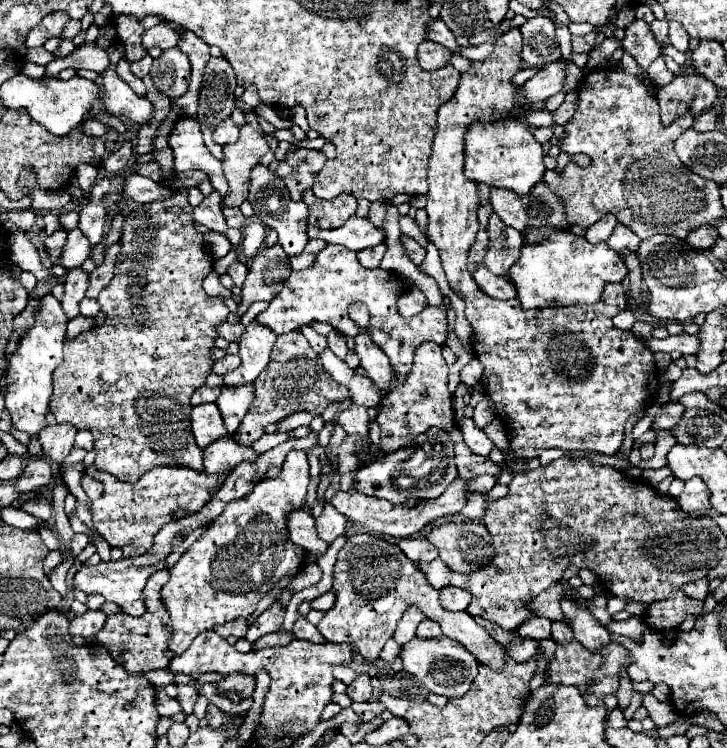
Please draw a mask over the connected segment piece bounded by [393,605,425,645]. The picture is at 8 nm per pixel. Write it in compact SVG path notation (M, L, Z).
M411 605L411 607L403 613L403 617L401 617L399 623L397 623L397 629L395 629L393 639L395 639L399 645L407 643L407 641L415 635L415 629L417 629L419 623L424 619L425 615L423 615L423 611L419 611L417 605Z

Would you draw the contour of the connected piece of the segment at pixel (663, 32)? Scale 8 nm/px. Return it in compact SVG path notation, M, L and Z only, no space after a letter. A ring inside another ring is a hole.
M655 20L651 24L651 30L653 31L656 39L663 44L668 36L668 22L666 20Z

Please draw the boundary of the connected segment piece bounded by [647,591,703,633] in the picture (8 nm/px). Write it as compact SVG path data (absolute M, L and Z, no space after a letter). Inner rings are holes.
M673 591L667 599L653 603L647 609L647 625L659 633L665 629L675 629L687 613L699 615L701 609L703 609L703 601L691 599L681 591Z

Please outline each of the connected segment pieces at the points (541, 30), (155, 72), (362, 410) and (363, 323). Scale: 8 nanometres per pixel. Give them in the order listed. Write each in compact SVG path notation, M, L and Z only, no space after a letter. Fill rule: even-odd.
M533 17L521 25L523 61L531 67L543 67L561 57L555 35L555 23L547 17Z
M177 47L165 49L151 67L151 77L159 93L175 99L183 95L189 87L191 65L187 55L183 55Z
M351 405L339 413L339 425L345 429L347 437L369 437L369 415L367 407Z
M353 303L351 305L351 311L349 311L349 315L351 315L351 319L361 327L361 329L365 329L367 327L367 323L369 323L369 315L367 315L367 307L363 307L361 303Z

